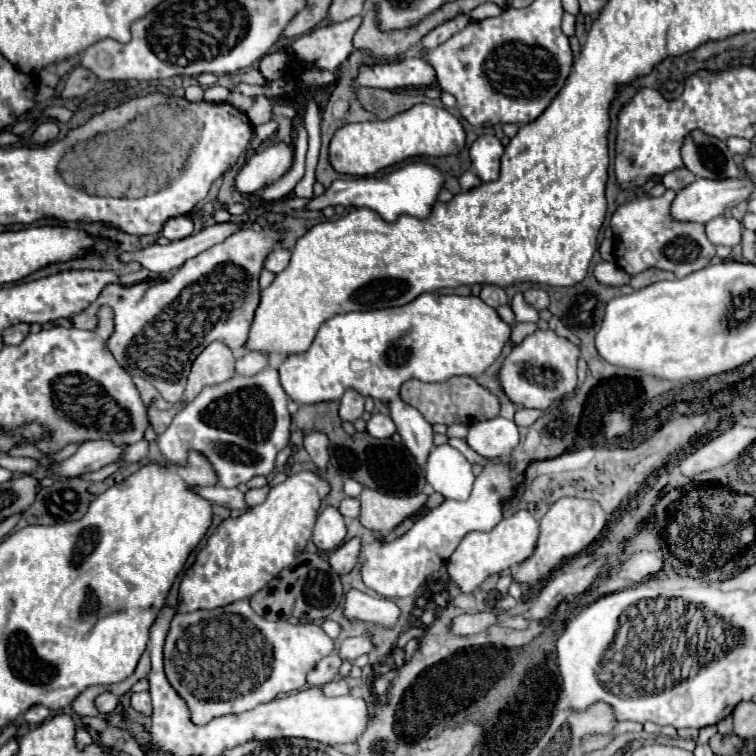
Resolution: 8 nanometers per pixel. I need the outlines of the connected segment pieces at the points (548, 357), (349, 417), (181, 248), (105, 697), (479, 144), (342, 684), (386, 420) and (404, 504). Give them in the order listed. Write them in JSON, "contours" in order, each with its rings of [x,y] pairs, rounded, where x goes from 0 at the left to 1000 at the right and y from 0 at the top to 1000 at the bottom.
{"contours":[[[[712,435],[706,443],[693,446],[693,451],[683,456],[677,467],[669,472],[661,491],[667,517],[677,533],[688,533],[704,541],[725,541],[735,528],[762,515],[765,472],[767,472],[767,464],[757,451],[738,446],[728,435],[722,438]]],[[[460,515],[450,528],[450,554],[466,560],[474,552],[479,552],[479,546],[481,546],[481,525],[474,517]]],[[[288,295],[283,300],[270,300],[265,308],[257,308],[246,316],[222,321],[222,324],[198,324],[180,335],[175,335],[175,343],[183,345],[190,356],[201,361],[225,361],[235,356],[243,345],[254,343],[257,337],[267,335],[270,329],[296,319],[302,311],[315,306],[315,295]]],[[[140,914],[140,917],[135,917],[135,919],[127,922],[127,935],[130,935],[135,943],[148,943],[148,940],[153,938],[153,933],[156,933],[156,922],[148,919],[146,914]]],[[[638,179],[622,192],[624,224],[638,239],[653,239],[661,231],[664,189],[653,179]]],[[[442,898],[442,901],[431,903],[426,911],[429,911],[429,917],[431,917],[431,919],[437,919],[437,922],[463,917],[463,906],[460,906],[460,901],[458,901],[458,898]]],[[[492,549],[489,557],[484,560],[484,570],[492,575],[492,578],[500,578],[500,581],[508,581],[508,578],[519,578],[519,573],[524,570],[524,562],[521,557],[513,552],[513,549]]],[[[484,644],[476,653],[476,692],[484,700],[511,708],[537,684],[548,681],[561,665],[563,652],[519,653]]]]}

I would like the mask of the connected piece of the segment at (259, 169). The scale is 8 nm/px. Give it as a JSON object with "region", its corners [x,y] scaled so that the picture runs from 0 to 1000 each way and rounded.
{"region":[[[368,187],[339,200],[310,234],[315,255],[339,255],[341,250],[368,239],[389,216],[389,192]]]}

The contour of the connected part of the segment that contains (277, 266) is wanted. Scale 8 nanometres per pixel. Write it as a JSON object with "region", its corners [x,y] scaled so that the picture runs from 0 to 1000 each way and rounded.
{"region":[[[365,327],[357,337],[354,337],[354,343],[352,343],[352,348],[349,348],[349,353],[352,356],[357,356],[360,361],[370,361],[378,351],[381,351],[381,345],[384,345],[384,332],[381,329],[373,329],[373,327]]]}

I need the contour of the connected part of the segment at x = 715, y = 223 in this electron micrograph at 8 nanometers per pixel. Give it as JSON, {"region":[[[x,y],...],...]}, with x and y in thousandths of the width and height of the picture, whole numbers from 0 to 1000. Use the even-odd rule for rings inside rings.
{"region":[[[952,284],[934,295],[934,311],[944,324],[974,327],[981,319],[981,295],[968,284]]]}

